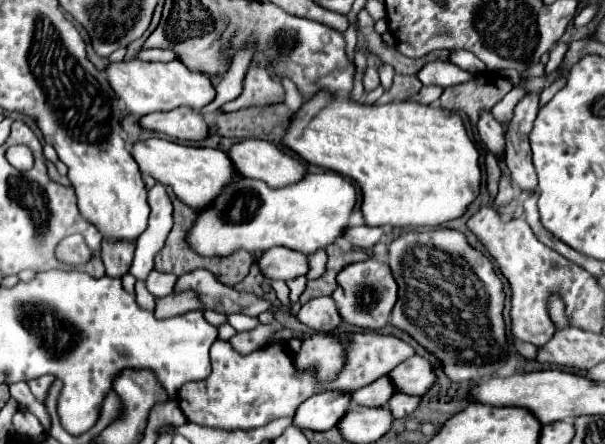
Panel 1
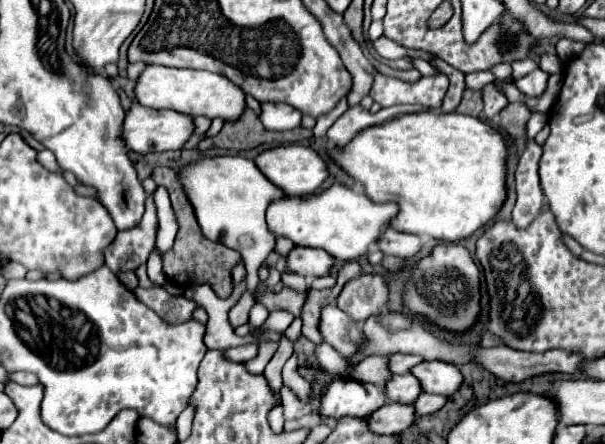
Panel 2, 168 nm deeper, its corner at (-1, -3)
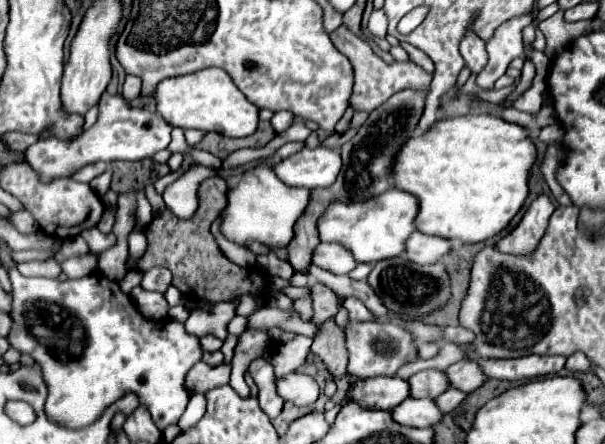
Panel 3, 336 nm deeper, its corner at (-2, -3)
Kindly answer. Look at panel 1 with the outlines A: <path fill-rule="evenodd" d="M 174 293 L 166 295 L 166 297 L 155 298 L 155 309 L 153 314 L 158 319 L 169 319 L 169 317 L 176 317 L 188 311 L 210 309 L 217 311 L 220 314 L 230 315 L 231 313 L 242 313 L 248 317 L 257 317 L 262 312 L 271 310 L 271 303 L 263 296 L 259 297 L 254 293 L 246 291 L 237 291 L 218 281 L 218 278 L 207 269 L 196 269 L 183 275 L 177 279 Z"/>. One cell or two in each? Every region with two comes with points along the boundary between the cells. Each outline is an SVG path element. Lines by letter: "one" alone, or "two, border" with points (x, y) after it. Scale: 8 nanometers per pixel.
A: two, border (174, 293), (190, 289), (205, 308)

